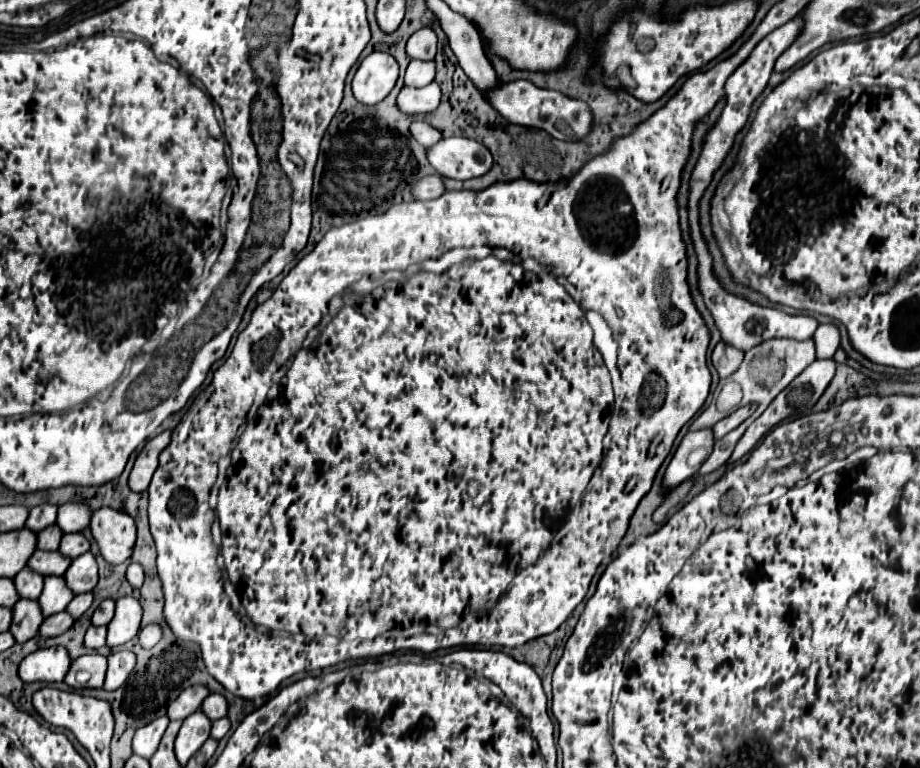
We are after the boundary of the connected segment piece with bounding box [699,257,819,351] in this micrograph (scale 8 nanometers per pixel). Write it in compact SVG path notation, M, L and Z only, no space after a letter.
M699 257L699 287L701 287L701 293L703 293L703 299L705 299L705 305L707 309L713 313L713 319L721 331L721 339L729 345L735 345L743 351L749 351L751 347L759 345L761 341L767 341L767 339L773 339L773 337L793 337L793 339L809 339L813 337L815 329L817 329L817 319L811 317L811 315L789 315L781 309L775 309L775 307L763 307L763 305L755 305L743 297L737 297L729 291L725 291L721 287L721 283L717 281L711 265L707 265L707 261L703 257Z

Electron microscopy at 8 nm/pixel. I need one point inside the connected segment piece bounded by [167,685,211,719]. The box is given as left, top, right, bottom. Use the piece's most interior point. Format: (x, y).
(190, 700)

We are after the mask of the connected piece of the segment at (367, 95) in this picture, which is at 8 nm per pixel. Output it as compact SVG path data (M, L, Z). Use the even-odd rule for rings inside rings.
M373 51L361 61L353 77L353 93L361 103L377 105L391 93L397 77L399 65L395 57L383 51Z

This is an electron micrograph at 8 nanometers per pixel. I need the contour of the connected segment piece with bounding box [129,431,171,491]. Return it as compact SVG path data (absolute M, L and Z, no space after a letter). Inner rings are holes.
M163 431L157 437L147 441L143 451L137 455L137 461L135 461L131 477L129 477L129 487L133 491L145 491L149 487L151 477L159 463L159 455L169 443L171 443L171 431Z

